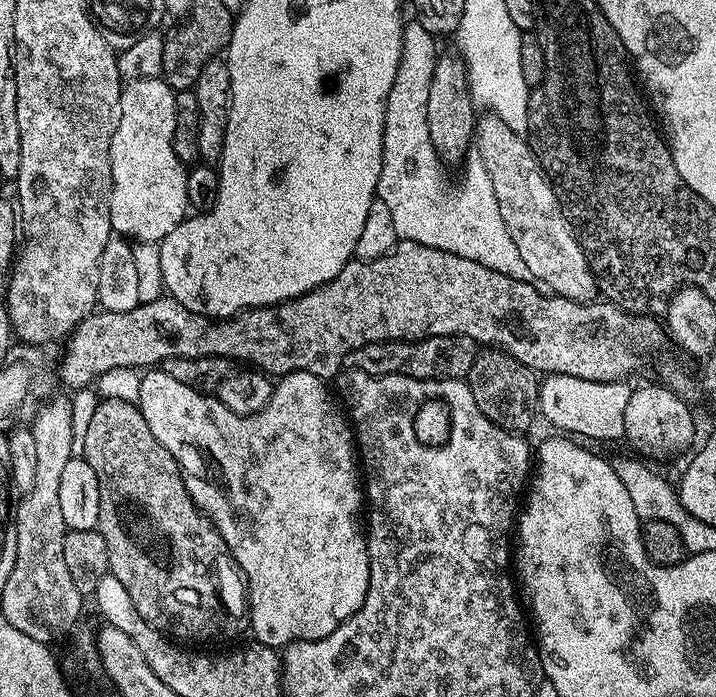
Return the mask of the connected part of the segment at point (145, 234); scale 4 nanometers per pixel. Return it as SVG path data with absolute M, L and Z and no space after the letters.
M162 78L129 80L120 93L120 113L110 146L112 163L112 193L110 222L112 231L121 238L142 244L160 244L189 215L186 198L186 166L174 154L174 122L176 121L176 92Z

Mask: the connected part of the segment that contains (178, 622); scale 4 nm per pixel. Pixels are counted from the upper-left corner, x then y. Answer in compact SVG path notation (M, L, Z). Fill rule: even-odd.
M101 399L99 403L100 405L89 414L88 425L84 428L82 455L86 462L90 462L90 467L94 469L94 475L98 478L98 531L102 534L102 538L106 538L109 573L114 578L118 578L118 582L122 582L122 586L126 586L138 614L142 614L142 618L146 618L146 622L150 622L150 626L154 626L169 637L179 638L184 642L197 640L200 643L197 645L200 646L207 645L204 644L207 640L234 639L243 628L245 631L248 624L248 593L246 581L239 566L236 565L236 560L230 554L222 534L218 534L216 527L209 522L208 517L190 498L190 494L186 490L184 475L180 473L178 462L174 462L174 454L170 454L170 450L166 450L166 446L162 446L162 442L158 442L158 438L154 438L150 425L146 423L146 418L142 418L139 407L136 404L121 400Z

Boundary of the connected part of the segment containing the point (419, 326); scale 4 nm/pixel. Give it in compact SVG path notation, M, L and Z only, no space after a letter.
M400 240L396 247L382 258L373 260L357 260L355 258L348 261L344 267L330 282L310 290L293 300L283 300L281 304L271 304L265 308L250 308L246 312L239 312L227 320L214 320L210 316L194 314L182 306L182 302L173 300L171 296L165 294L154 302L146 302L134 306L134 310L125 310L122 314L114 314L97 310L91 316L87 316L77 328L74 329L70 339L67 341L68 349L64 352L64 384L68 388L84 388L95 385L102 374L106 374L115 368L135 368L144 370L149 366L163 365L165 360L170 358L186 357L200 358L202 356L222 356L229 362L235 360L249 360L249 365L255 366L265 374L271 374L279 378L291 372L309 372L317 376L319 380L328 382L340 375L345 367L348 356L354 350L358 350L367 344L377 344L383 340L424 340L427 336L465 336L470 338L477 346L487 346L492 350L499 350L510 354L518 362L522 362L526 367L532 369L537 374L547 374L550 376L573 376L583 380L594 380L596 382L614 382L615 380L624 382L636 368L640 356L646 353L664 334L663 329L659 328L659 321L655 317L635 316L623 308L617 308L611 302L581 302L562 298L555 294L545 294L535 283L519 276L508 276L504 272L499 272L493 268L482 266L478 262L470 262L470 258L458 258L458 254L450 254L446 250L434 250L434 246L422 246L418 242Z

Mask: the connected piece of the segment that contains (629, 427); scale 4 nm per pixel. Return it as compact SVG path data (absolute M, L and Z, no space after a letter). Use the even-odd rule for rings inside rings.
M663 383L633 387L630 402L626 402L626 440L638 451L645 452L640 453L645 457L676 456L688 447L691 449L692 439L696 436L696 424L692 421L692 412L688 408L691 408L689 401L670 391Z

